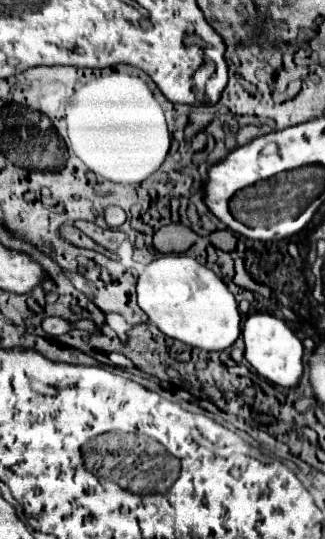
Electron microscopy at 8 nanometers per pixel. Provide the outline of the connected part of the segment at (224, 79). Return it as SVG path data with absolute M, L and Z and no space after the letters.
M222 45L222 57L216 57L214 63L216 63L216 73L214 77L206 83L206 97L208 97L208 103L218 103L220 97L222 97L222 91L224 87L228 85L228 65L224 61L224 45Z

